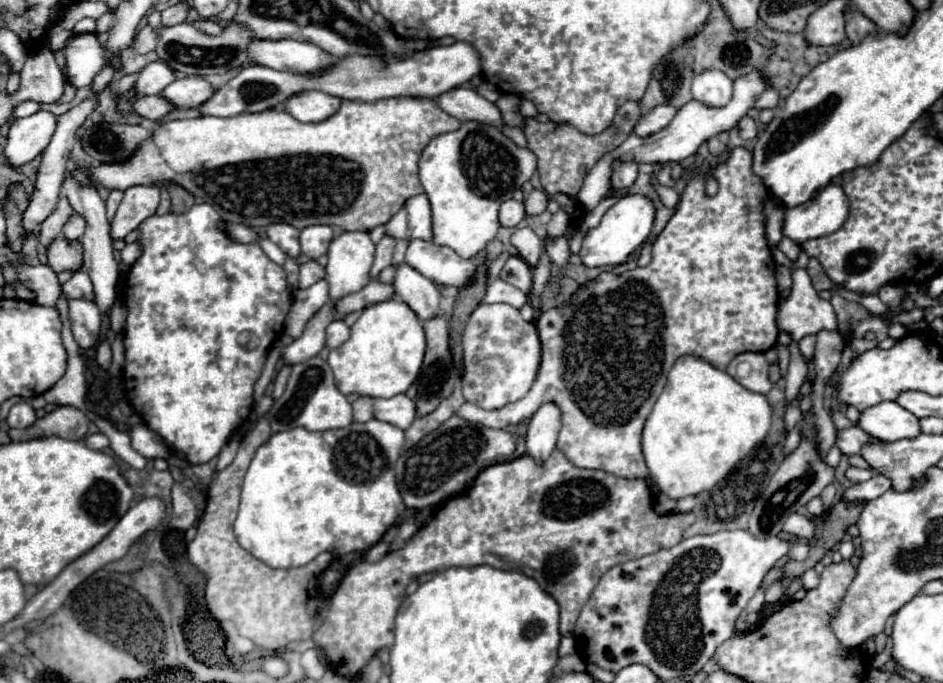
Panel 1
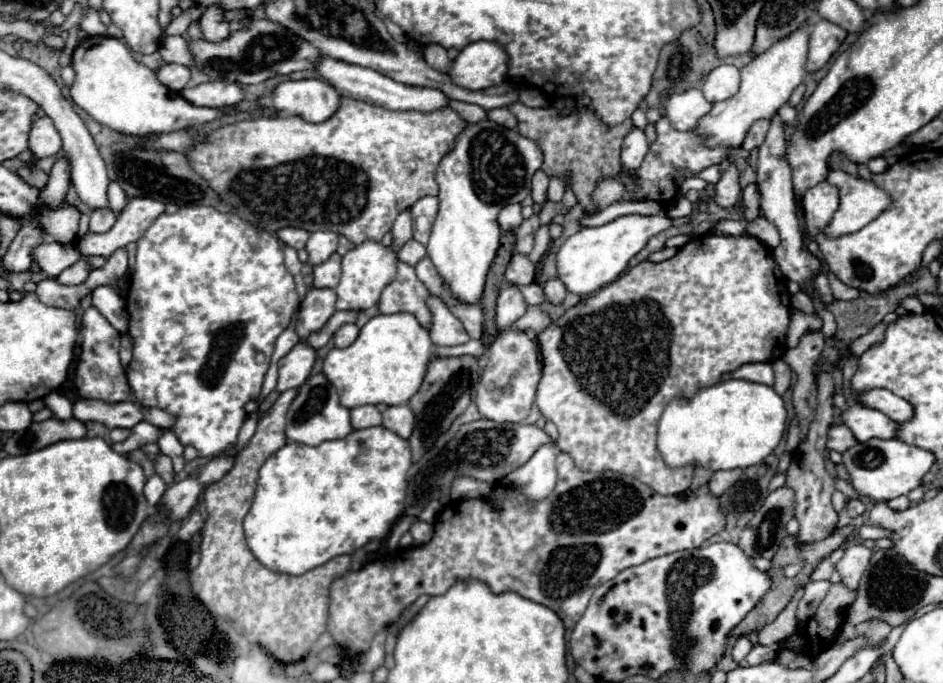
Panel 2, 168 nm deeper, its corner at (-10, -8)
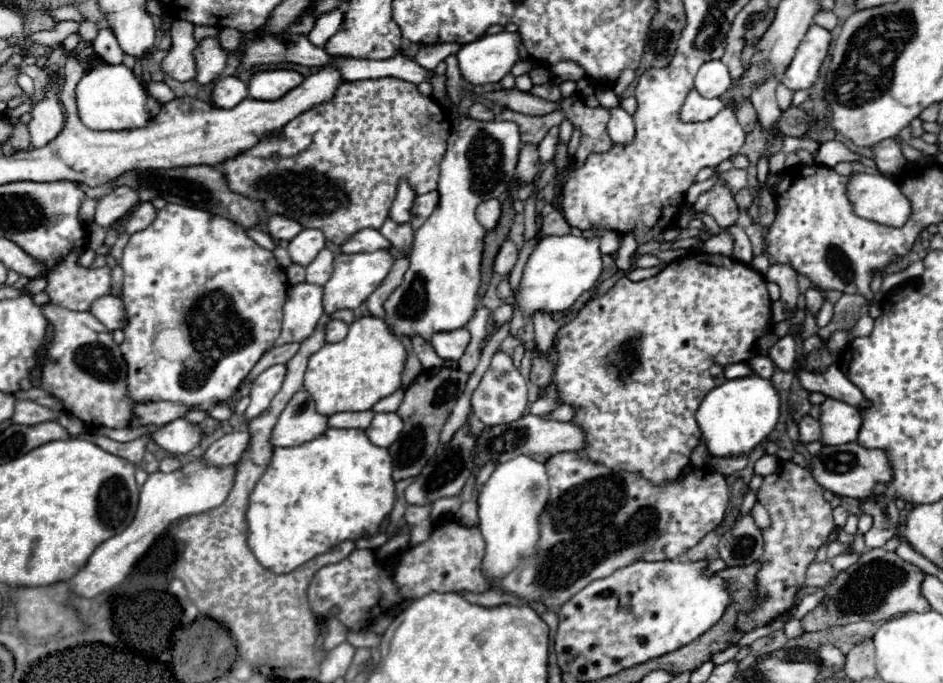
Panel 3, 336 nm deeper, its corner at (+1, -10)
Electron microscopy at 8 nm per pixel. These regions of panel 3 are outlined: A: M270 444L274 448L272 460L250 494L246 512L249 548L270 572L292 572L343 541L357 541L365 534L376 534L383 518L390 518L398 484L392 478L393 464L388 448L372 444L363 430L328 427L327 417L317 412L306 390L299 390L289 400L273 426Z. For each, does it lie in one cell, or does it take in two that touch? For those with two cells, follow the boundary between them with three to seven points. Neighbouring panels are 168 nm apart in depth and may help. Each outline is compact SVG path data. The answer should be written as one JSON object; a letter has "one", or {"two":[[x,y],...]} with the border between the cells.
{"A":{"two":[[328,427],[319,435],[298,445],[274,448]]}}

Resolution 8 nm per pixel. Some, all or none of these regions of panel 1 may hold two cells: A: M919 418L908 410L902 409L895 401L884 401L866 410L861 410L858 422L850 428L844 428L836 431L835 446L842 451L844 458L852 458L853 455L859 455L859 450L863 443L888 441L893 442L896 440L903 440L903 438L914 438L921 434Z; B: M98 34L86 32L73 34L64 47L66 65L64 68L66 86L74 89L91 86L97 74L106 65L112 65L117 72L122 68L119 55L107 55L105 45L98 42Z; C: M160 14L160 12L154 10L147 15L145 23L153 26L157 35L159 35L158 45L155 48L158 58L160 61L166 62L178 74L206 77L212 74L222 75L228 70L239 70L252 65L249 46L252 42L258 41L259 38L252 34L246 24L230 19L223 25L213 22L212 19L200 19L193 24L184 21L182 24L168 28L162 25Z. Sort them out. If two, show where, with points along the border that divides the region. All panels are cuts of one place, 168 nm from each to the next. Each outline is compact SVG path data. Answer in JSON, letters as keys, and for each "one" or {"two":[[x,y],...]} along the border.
{"A":{"two":[[855,425],[875,437],[878,441]]},"B":"one","C":{"two":[[192,24],[212,34],[218,33],[223,25]]}}

